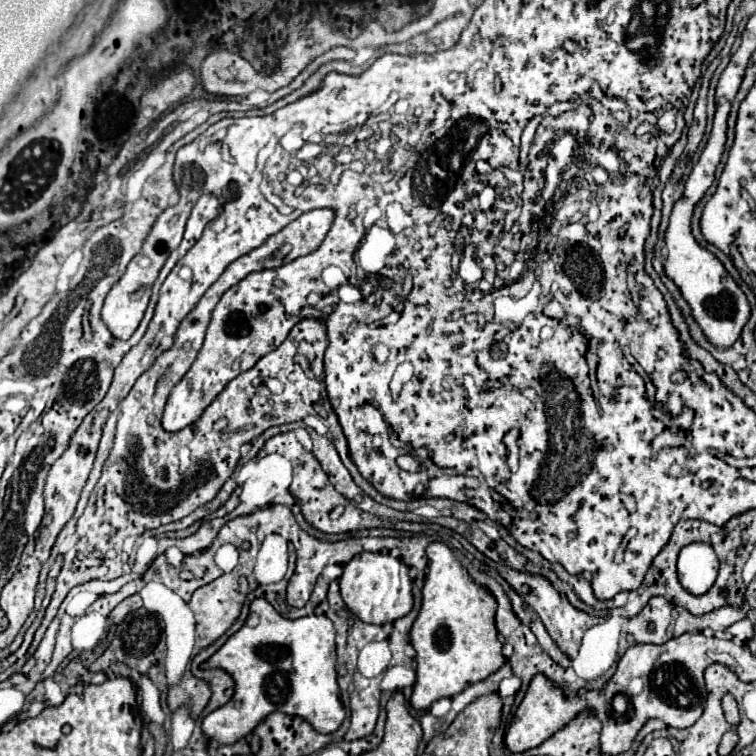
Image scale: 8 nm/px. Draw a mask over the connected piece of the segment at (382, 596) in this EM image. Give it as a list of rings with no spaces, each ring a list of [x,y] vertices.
[[[398,548],[388,552],[362,552],[354,556],[344,566],[344,574],[339,578],[339,588],[352,614],[368,624],[394,622],[412,610],[412,580]]]

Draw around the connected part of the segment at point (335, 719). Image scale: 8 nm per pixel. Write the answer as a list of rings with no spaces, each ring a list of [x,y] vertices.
[[[256,598],[250,604],[250,620],[234,636],[230,636],[228,642],[208,662],[202,664],[202,668],[220,666],[224,672],[228,672],[234,678],[236,684],[236,692],[232,700],[202,720],[204,734],[212,740],[218,740],[220,744],[234,744],[246,734],[250,734],[272,712],[300,716],[308,720],[316,730],[322,730],[322,734],[330,734],[338,730],[338,726],[346,718],[346,712],[342,708],[340,688],[336,684],[334,636],[336,636],[334,626],[326,616],[304,616],[298,620],[286,620],[272,608],[270,602],[266,602],[264,598]]]

